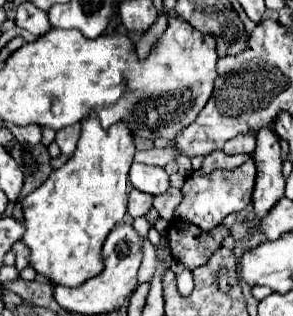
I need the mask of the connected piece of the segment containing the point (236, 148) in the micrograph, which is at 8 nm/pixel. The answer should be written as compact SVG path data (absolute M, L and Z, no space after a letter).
M251 133L237 135L235 139L231 139L223 147L223 151L225 153L249 153L249 155L253 155L253 151L255 151L255 135L251 135Z

